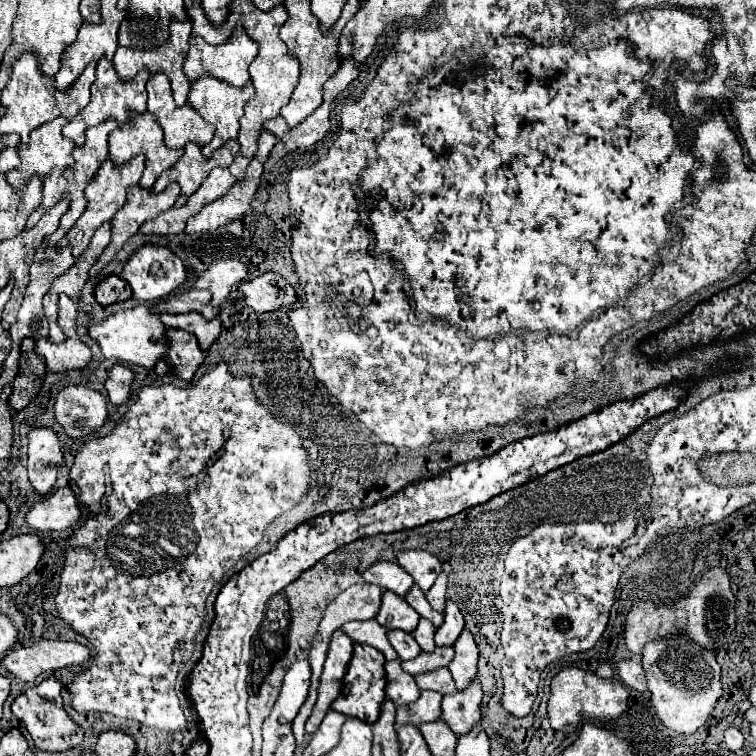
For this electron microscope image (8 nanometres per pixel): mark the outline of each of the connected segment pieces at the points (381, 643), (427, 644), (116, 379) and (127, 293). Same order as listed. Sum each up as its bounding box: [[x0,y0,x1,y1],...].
[[342,619,398,661],[414,619,436,651],[106,365,134,405],[94,275,132,307]]

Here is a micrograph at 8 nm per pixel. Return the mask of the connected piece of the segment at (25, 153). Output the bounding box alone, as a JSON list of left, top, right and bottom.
[6,117,74,189]

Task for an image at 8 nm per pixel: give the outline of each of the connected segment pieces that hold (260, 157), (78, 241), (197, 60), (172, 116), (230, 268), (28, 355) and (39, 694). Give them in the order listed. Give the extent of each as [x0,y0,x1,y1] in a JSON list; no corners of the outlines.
[[186,131,276,235],[56,155,144,257],[184,27,258,89],[146,73,214,149],[196,261,248,307],[8,339,46,411],[12,679,82,751]]

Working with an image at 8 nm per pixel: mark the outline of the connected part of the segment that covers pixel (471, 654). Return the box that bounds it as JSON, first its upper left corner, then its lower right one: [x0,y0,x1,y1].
[448,629,478,689]

